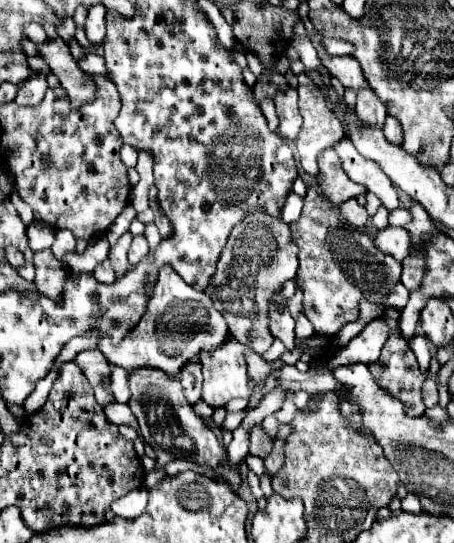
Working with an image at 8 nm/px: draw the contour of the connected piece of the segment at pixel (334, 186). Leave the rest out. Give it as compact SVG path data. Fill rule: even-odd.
M333 149L323 151L317 159L319 163L319 175L317 175L317 185L321 193L327 197L329 203L341 205L347 199L353 199L357 195L365 195L367 189L359 187L357 183L351 183L351 179L341 171L339 167L339 157L335 155Z

